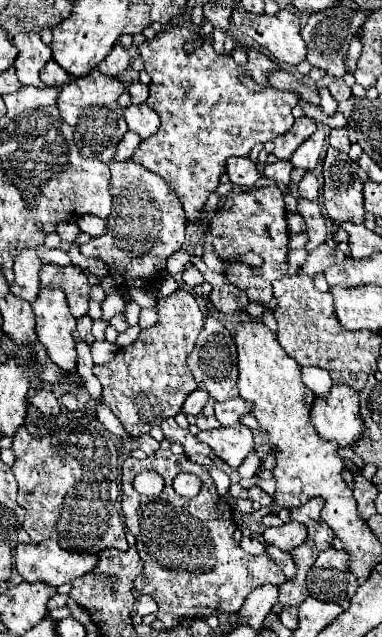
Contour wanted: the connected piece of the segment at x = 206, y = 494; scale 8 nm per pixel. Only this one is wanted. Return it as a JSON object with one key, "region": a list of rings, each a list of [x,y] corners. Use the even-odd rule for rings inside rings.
{"region":[[[160,450],[154,456],[148,456],[144,460],[136,460],[136,458],[126,458],[124,466],[122,466],[122,514],[124,514],[124,522],[128,524],[128,530],[136,536],[136,548],[140,552],[140,558],[144,562],[144,570],[142,574],[138,574],[138,578],[134,580],[134,590],[138,594],[148,594],[156,600],[158,608],[168,610],[172,614],[176,614],[178,618],[208,618],[208,616],[220,616],[220,614],[232,614],[236,612],[242,602],[246,600],[246,596],[264,586],[264,584],[282,584],[286,578],[282,574],[282,570],[264,554],[262,556],[250,556],[246,554],[240,544],[234,540],[232,536],[232,524],[234,524],[234,516],[232,516],[232,506],[216,492],[214,480],[210,478],[208,470],[200,464],[192,464],[188,462],[186,456],[174,456],[170,450]],[[144,470],[156,470],[162,478],[164,478],[164,490],[158,498],[148,498],[142,496],[134,490],[132,482],[134,476],[144,472]],[[180,472],[192,472],[192,474],[200,474],[202,480],[202,488],[200,494],[196,498],[188,498],[188,508],[176,508],[178,506],[178,494],[172,488],[172,480],[176,474]]]}

